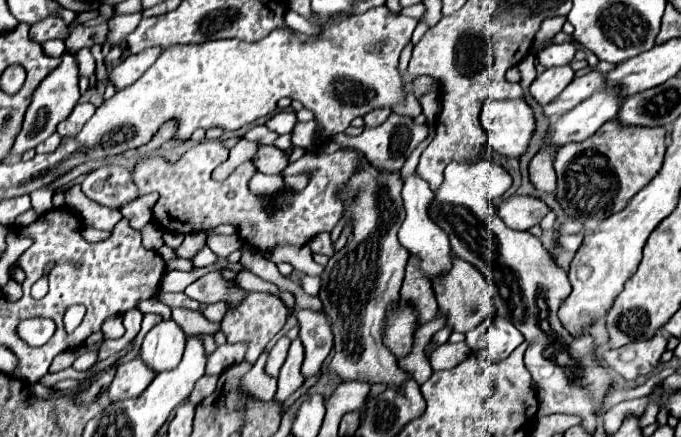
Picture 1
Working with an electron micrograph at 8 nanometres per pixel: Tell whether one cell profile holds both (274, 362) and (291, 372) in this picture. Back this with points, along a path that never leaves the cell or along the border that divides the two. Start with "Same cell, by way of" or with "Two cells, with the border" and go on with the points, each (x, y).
Two cells, with the border (277, 380), (281, 368), (283, 367), (285, 360), (287, 359), (288, 351), (292, 341)

